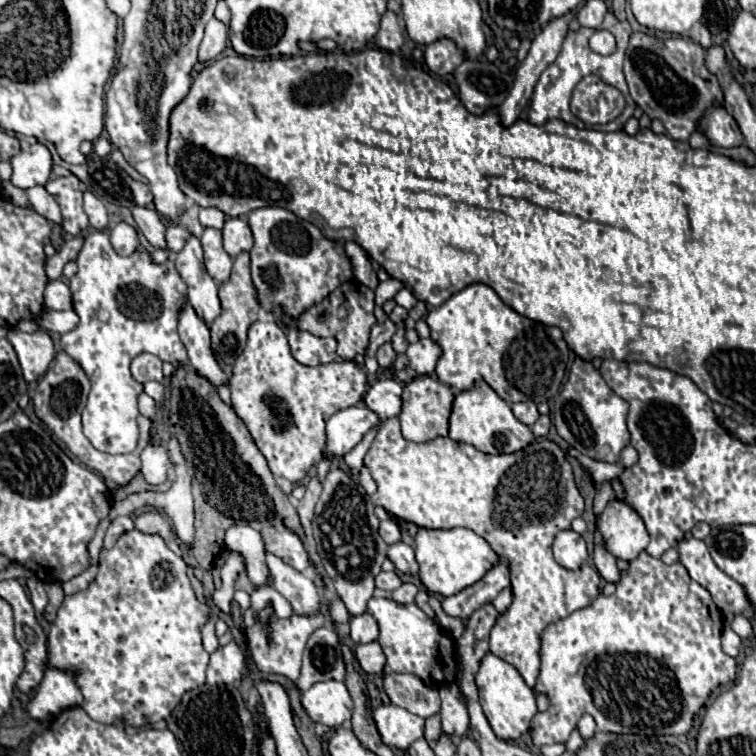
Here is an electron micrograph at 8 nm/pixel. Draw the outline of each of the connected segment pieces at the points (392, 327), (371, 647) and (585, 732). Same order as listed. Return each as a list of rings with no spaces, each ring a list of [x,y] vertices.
[[[386,318],[382,324],[376,324],[376,326],[372,328],[370,346],[368,346],[368,352],[366,352],[366,354],[374,356],[374,354],[376,354],[376,350],[378,350],[378,346],[380,346],[380,344],[384,344],[384,342],[390,342],[390,340],[392,340],[392,336],[396,334],[396,330],[398,330],[398,326],[396,326],[390,318]]]
[[[378,642],[360,644],[360,646],[356,646],[354,654],[356,654],[356,658],[358,658],[358,662],[366,674],[378,674],[380,676],[384,672],[386,658],[384,658],[384,652],[382,652]]]
[[[584,714],[584,716],[580,718],[580,722],[578,722],[578,732],[580,732],[580,736],[582,736],[584,740],[592,738],[592,734],[596,732],[596,722],[594,722],[594,718],[588,716],[588,714]]]

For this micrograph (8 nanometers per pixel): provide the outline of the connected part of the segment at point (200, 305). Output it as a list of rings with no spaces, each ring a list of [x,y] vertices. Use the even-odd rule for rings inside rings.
[[[196,236],[188,238],[186,246],[176,254],[174,264],[180,278],[188,286],[188,300],[192,302],[194,310],[206,320],[206,324],[210,324],[220,314],[218,284],[204,270],[204,250]]]

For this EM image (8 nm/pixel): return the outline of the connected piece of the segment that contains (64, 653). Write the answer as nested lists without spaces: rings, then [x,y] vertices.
[[[130,530],[124,532],[116,544],[112,548],[102,548],[100,550],[100,560],[98,560],[98,574],[96,578],[90,582],[90,586],[86,590],[80,590],[72,596],[66,596],[56,620],[50,624],[48,630],[48,668],[56,668],[56,670],[68,670],[74,674],[78,688],[84,694],[84,704],[82,708],[86,710],[86,714],[90,718],[94,718],[96,722],[102,724],[112,724],[118,718],[124,718],[124,722],[128,726],[146,726],[146,724],[154,724],[166,716],[170,716],[170,712],[174,710],[174,706],[180,702],[180,698],[184,696],[184,692],[198,688],[204,684],[206,678],[206,666],[208,666],[208,652],[202,648],[202,638],[200,638],[200,628],[204,626],[204,622],[210,616],[210,608],[204,606],[202,602],[196,600],[194,590],[190,586],[190,580],[186,576],[186,562],[176,556],[164,542],[164,538],[160,534],[144,534],[140,530]]]

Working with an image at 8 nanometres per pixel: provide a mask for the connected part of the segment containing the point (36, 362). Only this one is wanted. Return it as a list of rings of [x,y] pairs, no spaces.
[[[10,328],[8,340],[18,354],[26,382],[36,382],[40,376],[44,376],[44,372],[48,370],[56,354],[48,332],[38,330],[32,334],[26,334],[18,328]]]

